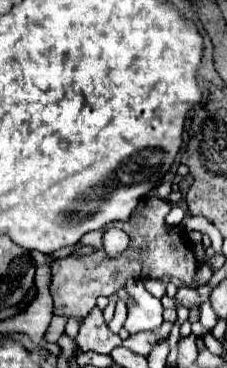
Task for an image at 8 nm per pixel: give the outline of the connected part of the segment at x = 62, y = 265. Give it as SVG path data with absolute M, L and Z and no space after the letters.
M146 197L140 201L138 209L134 211L134 217L122 225L116 223L118 227L122 227L128 235L130 235L130 249L116 257L116 259L108 259L104 255L102 249L102 235L104 231L92 231L84 235L84 243L92 245L96 251L90 257L66 257L66 259L56 259L50 263L50 271L52 271L52 283L50 283L50 293L54 299L54 315L66 315L66 317L86 317L94 307L96 307L96 299L100 295L114 295L120 287L126 285L126 279L160 279L160 277L176 277L180 279L186 287L190 289L198 289L200 285L196 283L196 269L198 269L198 261L196 255L192 251L192 243L186 239L186 233L178 227L178 225L168 225L166 223L166 215L170 211L170 203L158 197Z

